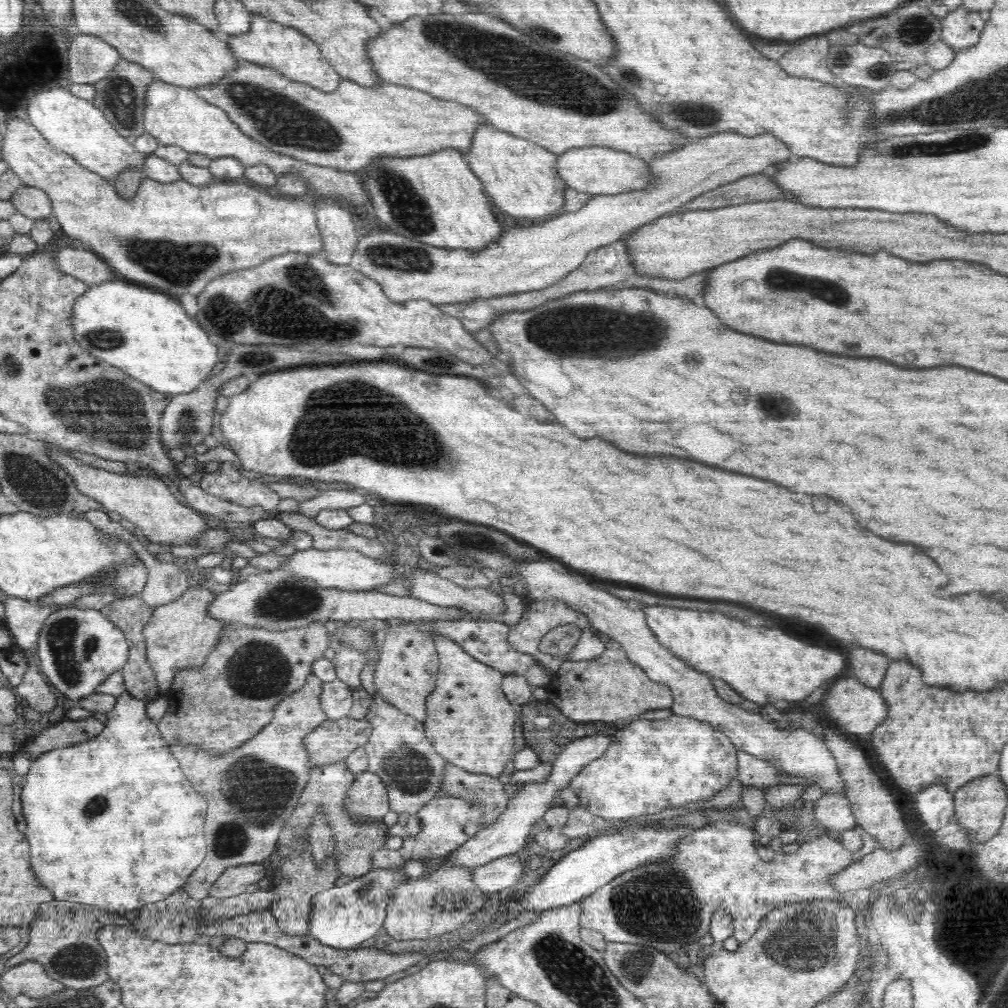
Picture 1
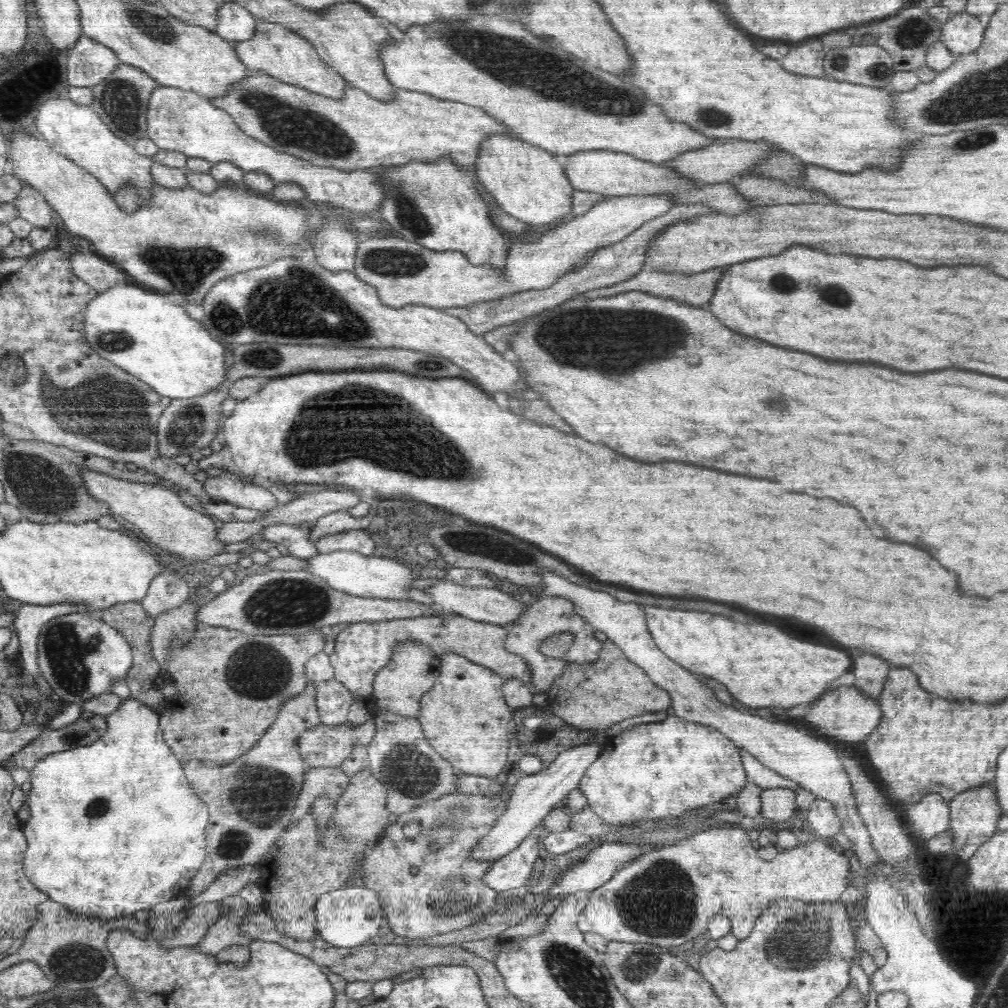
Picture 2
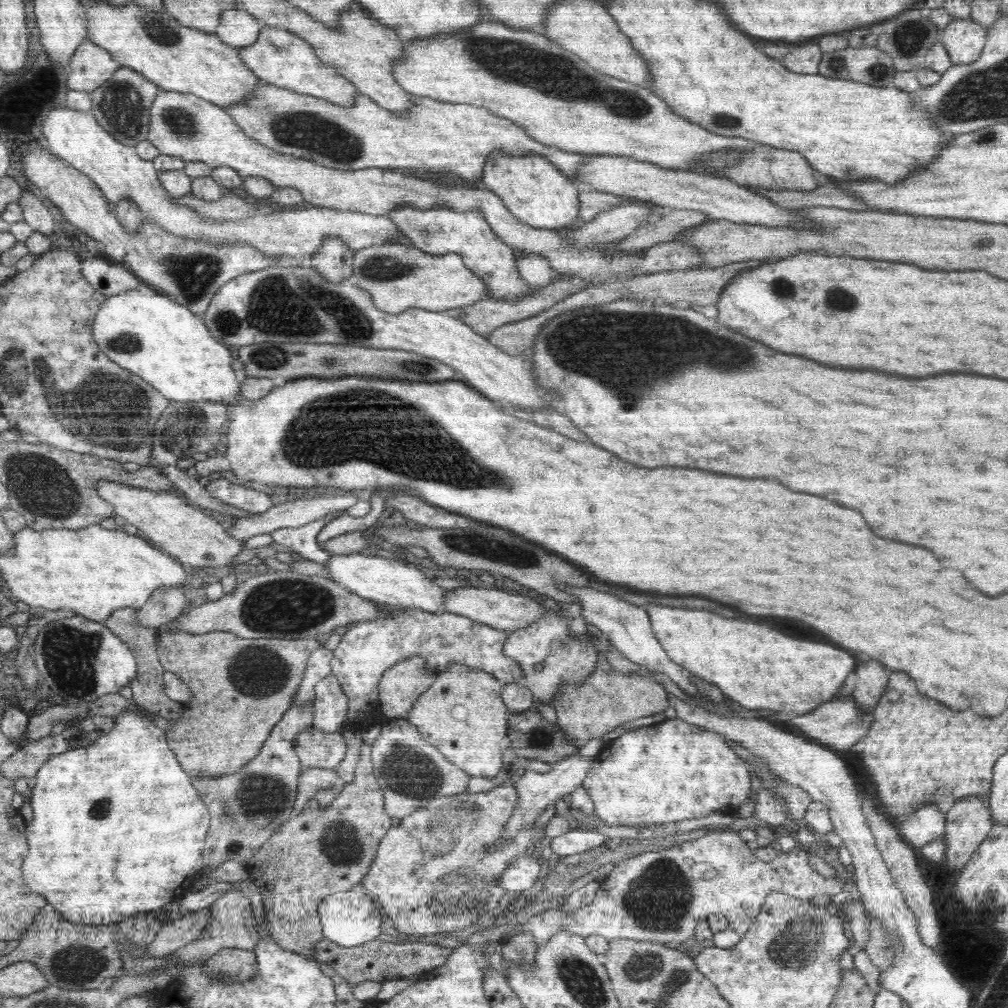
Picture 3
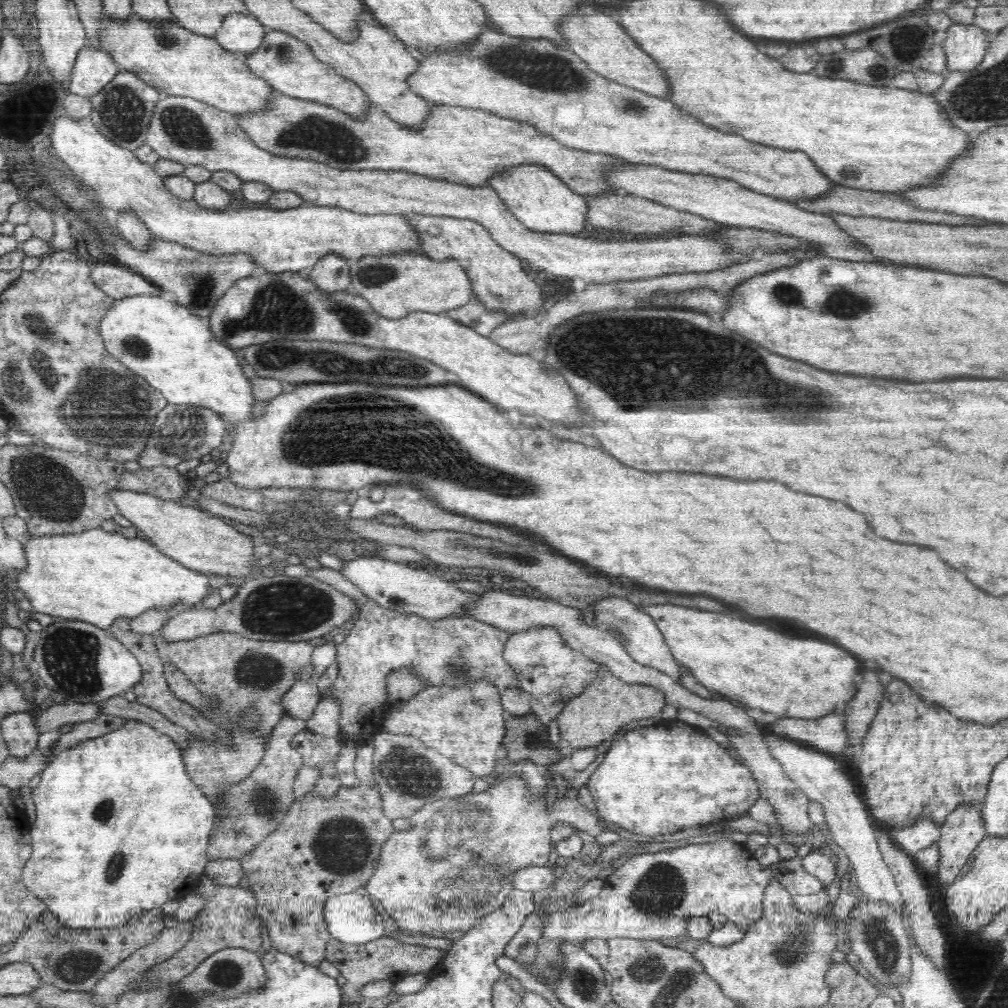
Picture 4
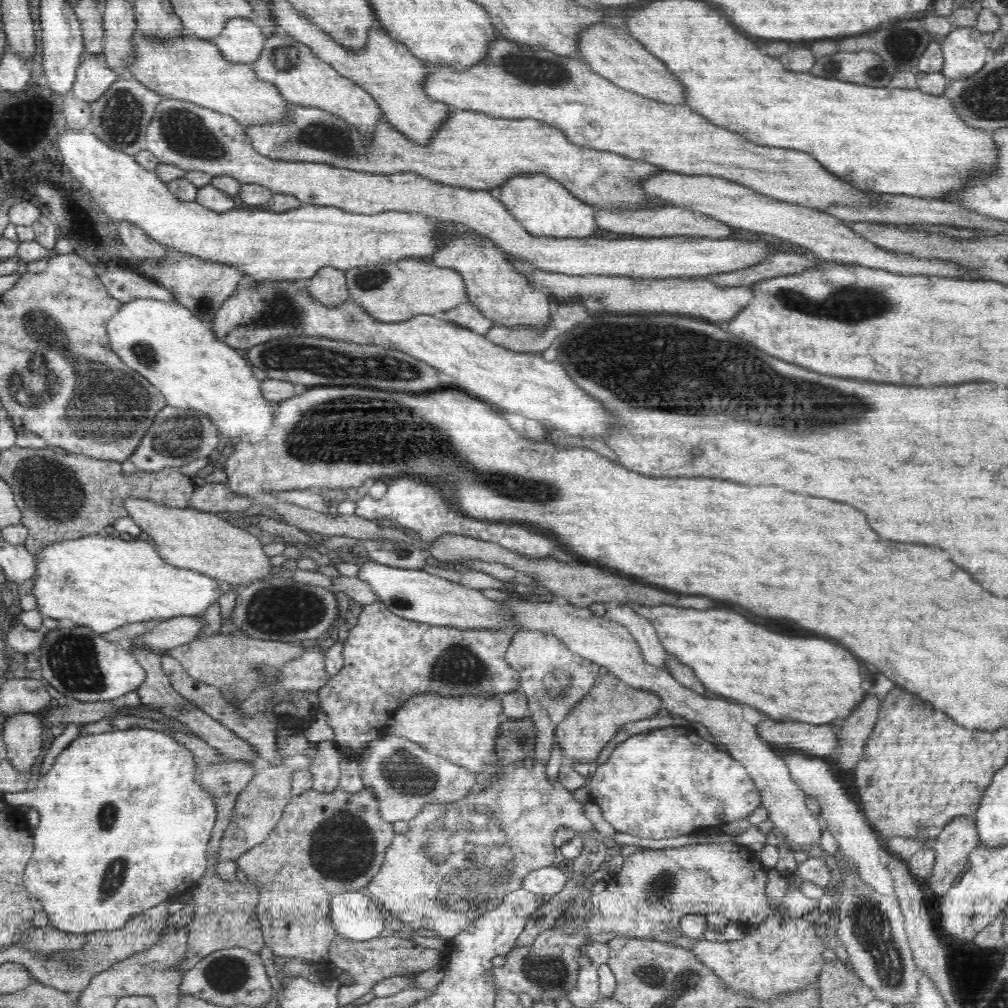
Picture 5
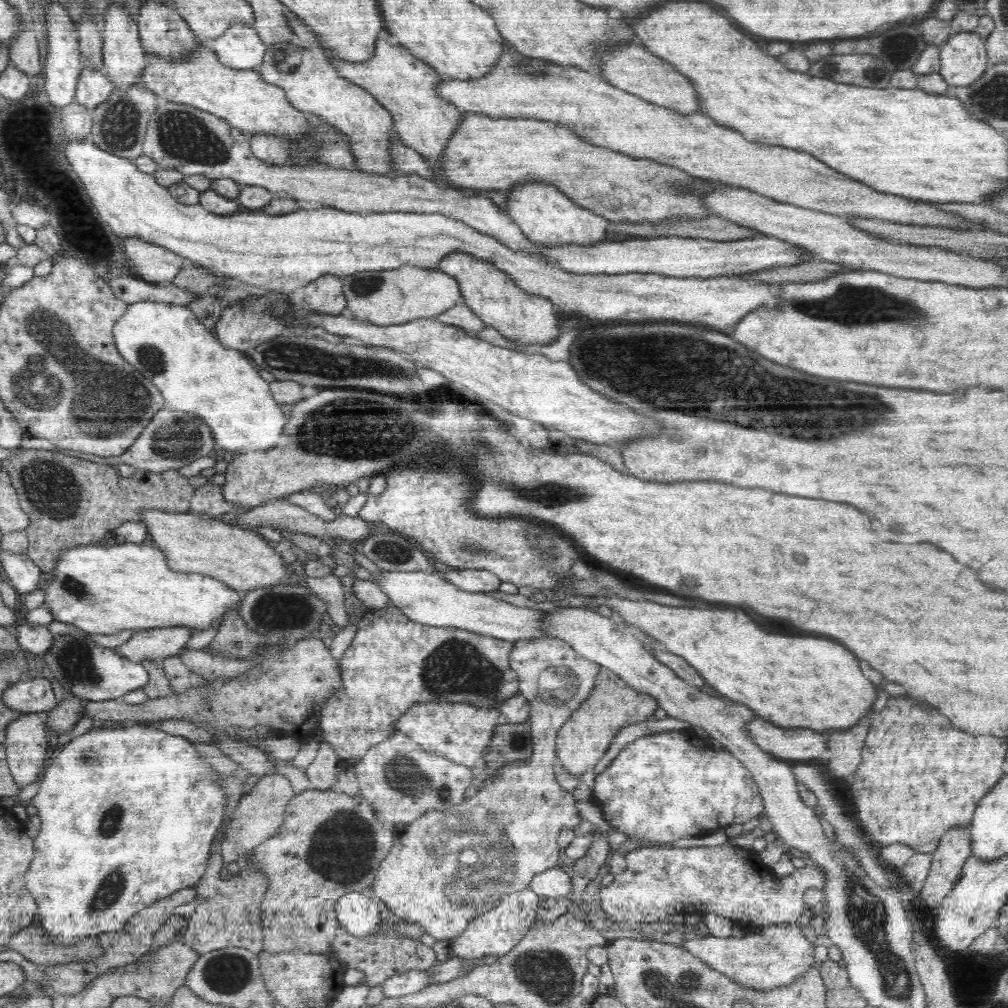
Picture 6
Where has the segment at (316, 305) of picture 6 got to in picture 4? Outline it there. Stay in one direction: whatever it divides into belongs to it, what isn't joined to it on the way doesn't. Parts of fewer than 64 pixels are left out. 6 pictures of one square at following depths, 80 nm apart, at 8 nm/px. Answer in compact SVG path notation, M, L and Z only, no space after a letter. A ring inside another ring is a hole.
M328 253L319 258L312 268L304 269L300 275L308 277L313 285L323 292L344 292L348 291L351 284L350 263L350 260L336 253Z

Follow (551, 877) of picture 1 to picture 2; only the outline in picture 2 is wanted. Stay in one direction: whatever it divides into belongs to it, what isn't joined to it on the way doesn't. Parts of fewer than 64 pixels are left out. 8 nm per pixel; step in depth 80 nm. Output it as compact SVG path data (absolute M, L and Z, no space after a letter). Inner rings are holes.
M602 842L598 844L594 850L592 850L583 860L576 862L574 866L564 871L557 883L548 890L548 900L556 898L556 896L564 896L564 898L570 896L570 894L576 894L576 892L582 892L582 890L594 890L600 888L603 884L606 884L611 880L612 876L616 874L616 870L620 870L626 862L630 862L654 850L652 845L648 843L631 843L624 844L621 842Z

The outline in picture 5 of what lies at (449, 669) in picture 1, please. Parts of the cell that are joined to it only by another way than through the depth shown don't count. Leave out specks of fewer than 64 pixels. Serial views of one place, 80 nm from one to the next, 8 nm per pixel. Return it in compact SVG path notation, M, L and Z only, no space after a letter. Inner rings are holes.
M416 694L387 720L386 733L414 741L432 754L476 774L483 772L486 758L494 753L502 714L499 696L440 697L436 694Z

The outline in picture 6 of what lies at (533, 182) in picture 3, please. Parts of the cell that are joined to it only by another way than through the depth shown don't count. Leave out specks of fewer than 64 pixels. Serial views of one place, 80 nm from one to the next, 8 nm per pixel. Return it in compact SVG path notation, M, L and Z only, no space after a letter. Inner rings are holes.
M520 183L507 194L506 212L520 231L532 243L555 247L560 245L591 245L606 240L608 220L583 207L577 206L560 189L546 183Z

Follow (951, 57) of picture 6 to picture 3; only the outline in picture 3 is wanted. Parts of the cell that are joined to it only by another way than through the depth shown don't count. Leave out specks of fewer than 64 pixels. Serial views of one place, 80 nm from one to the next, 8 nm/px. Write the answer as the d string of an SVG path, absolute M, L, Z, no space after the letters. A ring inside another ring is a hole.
M952 19L940 38L954 65L973 63L987 39L986 26L970 19Z

